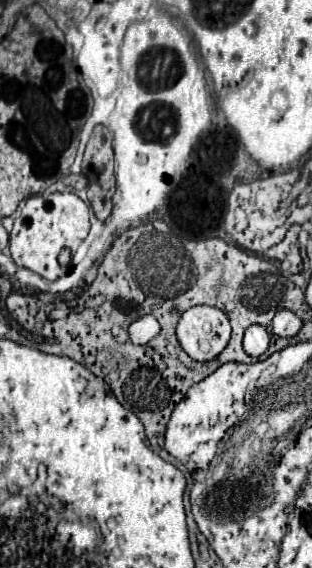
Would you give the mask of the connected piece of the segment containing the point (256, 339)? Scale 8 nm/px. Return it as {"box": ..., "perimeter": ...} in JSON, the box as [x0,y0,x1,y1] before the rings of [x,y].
{"box":[243,325,269,357],"perimeter":[[[251,325],[247,331],[245,331],[245,337],[243,337],[243,349],[251,355],[251,357],[259,357],[267,351],[269,347],[269,333],[265,327],[261,325]]]}

